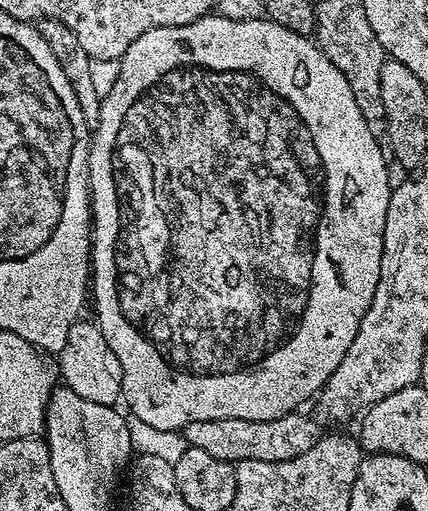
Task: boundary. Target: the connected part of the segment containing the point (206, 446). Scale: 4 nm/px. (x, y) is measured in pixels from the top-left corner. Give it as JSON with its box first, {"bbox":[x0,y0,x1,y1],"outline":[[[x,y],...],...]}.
{"bbox":[183,412,323,464],"outline":[[[294,412],[284,414],[282,418],[276,418],[270,422],[263,420],[239,420],[238,418],[228,418],[227,420],[195,420],[188,422],[183,427],[185,441],[189,446],[203,448],[203,452],[215,456],[215,460],[232,462],[234,464],[243,460],[267,460],[268,462],[282,462],[283,460],[295,460],[295,456],[303,456],[303,452],[311,449],[315,443],[320,442],[323,437],[323,429],[313,418],[301,414],[305,412]]]}

